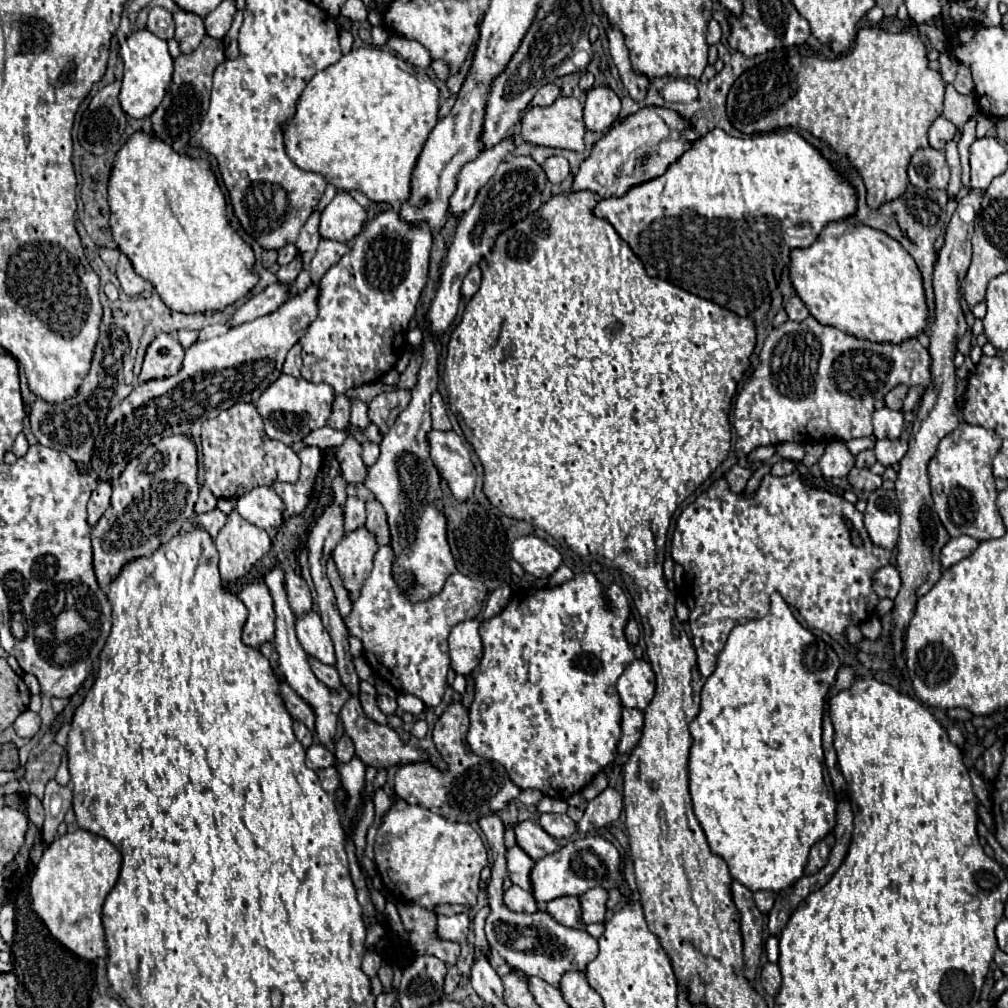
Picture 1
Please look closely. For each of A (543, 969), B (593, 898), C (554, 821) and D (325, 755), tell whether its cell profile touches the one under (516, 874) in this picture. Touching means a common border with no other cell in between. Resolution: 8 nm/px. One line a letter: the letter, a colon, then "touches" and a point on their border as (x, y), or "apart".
A: touches (505, 863)
B: apart
C: apart
D: apart

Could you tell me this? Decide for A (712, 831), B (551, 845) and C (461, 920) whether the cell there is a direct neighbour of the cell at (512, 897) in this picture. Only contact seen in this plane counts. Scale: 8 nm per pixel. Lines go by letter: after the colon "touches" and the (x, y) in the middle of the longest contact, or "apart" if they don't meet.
A: apart
B: apart
C: apart

